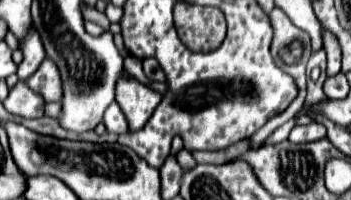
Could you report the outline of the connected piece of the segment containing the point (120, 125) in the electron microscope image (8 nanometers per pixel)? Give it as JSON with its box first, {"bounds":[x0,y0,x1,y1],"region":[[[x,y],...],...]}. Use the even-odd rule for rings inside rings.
{"bounds":[103,103,129,135],"region":[[[111,103],[111,105],[107,107],[107,111],[105,111],[105,115],[103,115],[103,123],[105,123],[105,127],[107,127],[109,133],[121,135],[121,133],[127,133],[127,131],[129,131],[127,119],[125,119],[125,115],[123,115],[123,111],[119,109],[117,103]]]}

